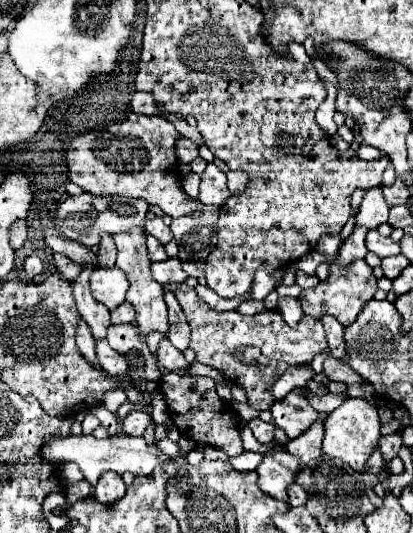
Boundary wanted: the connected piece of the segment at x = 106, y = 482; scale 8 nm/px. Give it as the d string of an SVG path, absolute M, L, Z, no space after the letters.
M105 471L95 485L95 499L101 503L113 503L123 495L125 495L125 483L121 475L113 471Z

